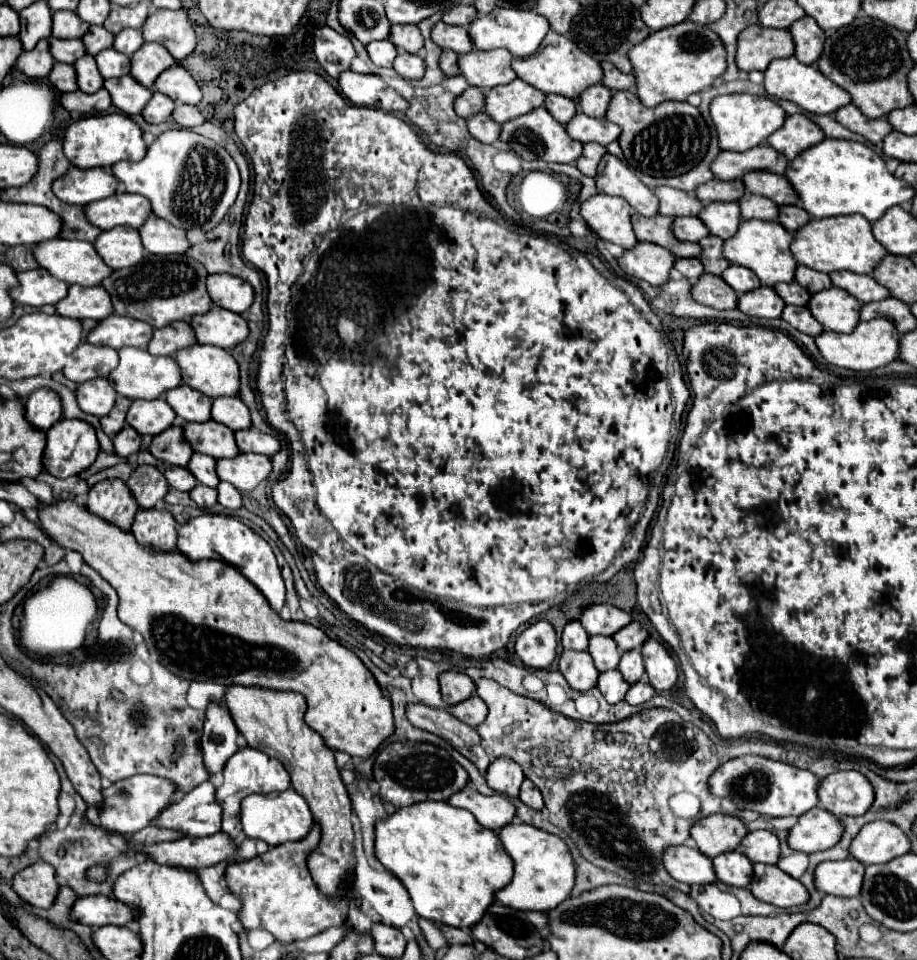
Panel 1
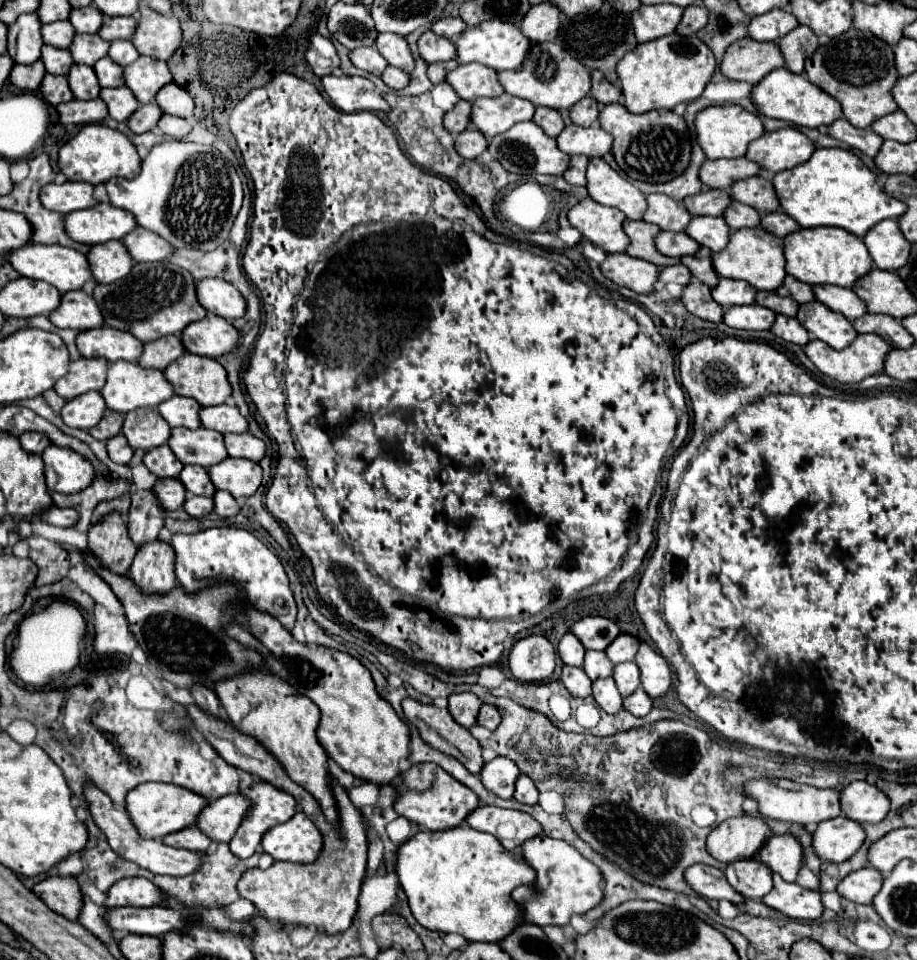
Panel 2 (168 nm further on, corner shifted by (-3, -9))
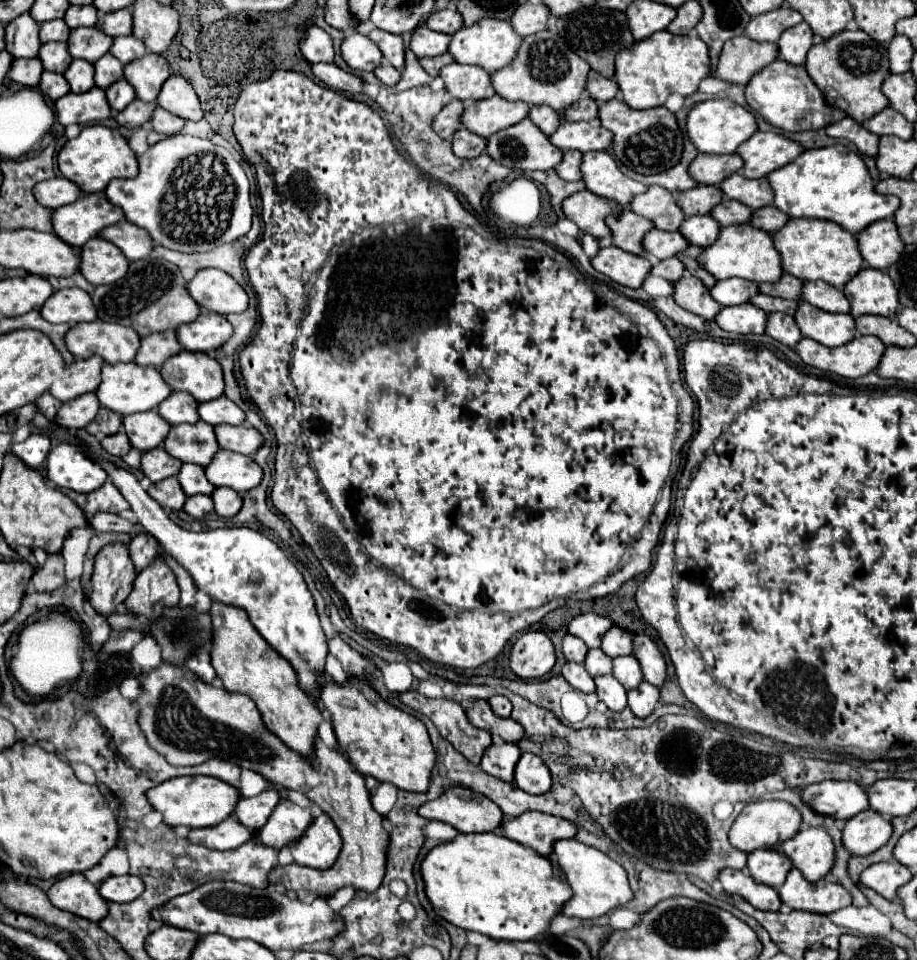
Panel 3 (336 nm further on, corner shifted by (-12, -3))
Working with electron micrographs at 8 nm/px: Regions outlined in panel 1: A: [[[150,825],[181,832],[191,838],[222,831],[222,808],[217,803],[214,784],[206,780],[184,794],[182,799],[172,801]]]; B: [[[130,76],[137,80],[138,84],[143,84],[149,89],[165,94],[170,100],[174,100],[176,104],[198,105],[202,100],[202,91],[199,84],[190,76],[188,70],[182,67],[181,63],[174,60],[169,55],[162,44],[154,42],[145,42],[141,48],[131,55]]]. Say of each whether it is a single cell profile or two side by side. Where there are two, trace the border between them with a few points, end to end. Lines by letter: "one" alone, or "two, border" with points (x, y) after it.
A: one
B: two, border (176, 63), (167, 67), (154, 80), (153, 87)

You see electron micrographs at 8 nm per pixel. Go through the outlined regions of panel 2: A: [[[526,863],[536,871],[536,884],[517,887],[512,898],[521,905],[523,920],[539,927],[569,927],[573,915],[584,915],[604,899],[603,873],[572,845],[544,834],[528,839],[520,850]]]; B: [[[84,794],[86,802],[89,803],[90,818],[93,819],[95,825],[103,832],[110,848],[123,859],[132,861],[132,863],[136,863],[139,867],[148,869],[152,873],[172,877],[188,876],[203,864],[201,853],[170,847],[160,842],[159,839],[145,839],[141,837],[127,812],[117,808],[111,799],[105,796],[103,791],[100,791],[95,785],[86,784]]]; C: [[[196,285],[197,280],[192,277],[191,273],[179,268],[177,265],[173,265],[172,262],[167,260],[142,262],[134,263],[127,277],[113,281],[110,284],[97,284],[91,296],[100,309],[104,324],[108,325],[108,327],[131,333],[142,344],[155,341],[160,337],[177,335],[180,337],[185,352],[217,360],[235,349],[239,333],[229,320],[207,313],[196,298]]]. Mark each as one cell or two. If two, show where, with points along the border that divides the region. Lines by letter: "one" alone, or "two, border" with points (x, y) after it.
A: one
B: one
C: two, border (207, 314), (198, 320), (190, 322), (180, 332), (179, 336)

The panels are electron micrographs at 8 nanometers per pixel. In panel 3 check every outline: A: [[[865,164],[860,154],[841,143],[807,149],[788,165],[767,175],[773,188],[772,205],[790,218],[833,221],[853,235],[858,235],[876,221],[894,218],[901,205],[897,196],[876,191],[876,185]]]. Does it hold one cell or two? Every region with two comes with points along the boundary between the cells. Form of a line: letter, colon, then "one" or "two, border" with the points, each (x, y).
A: one

